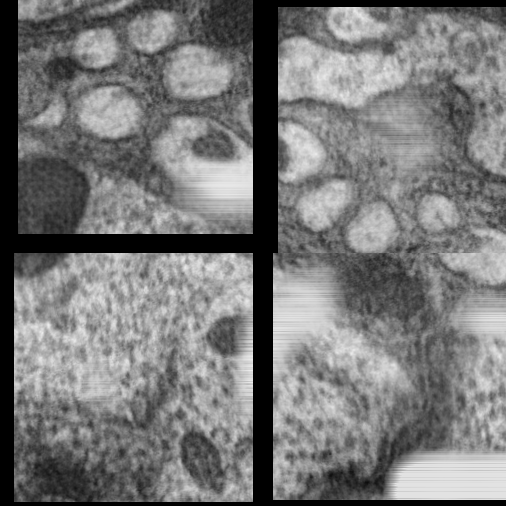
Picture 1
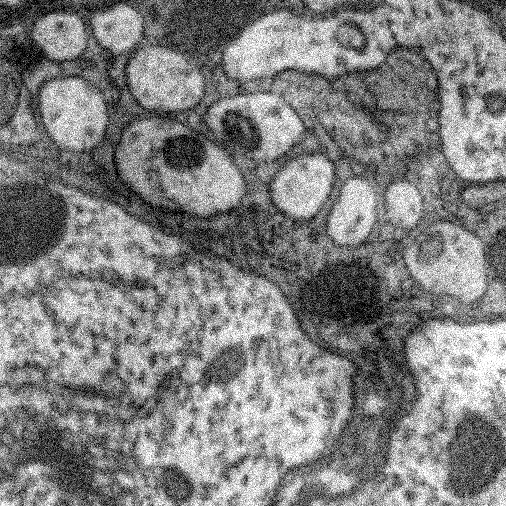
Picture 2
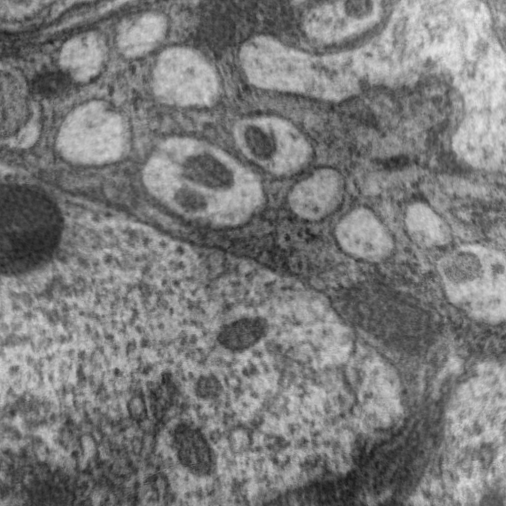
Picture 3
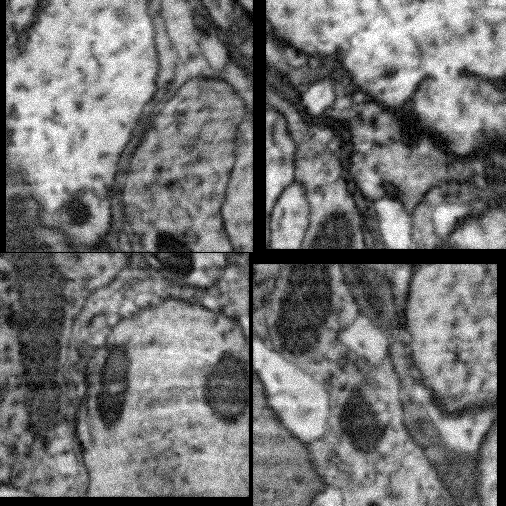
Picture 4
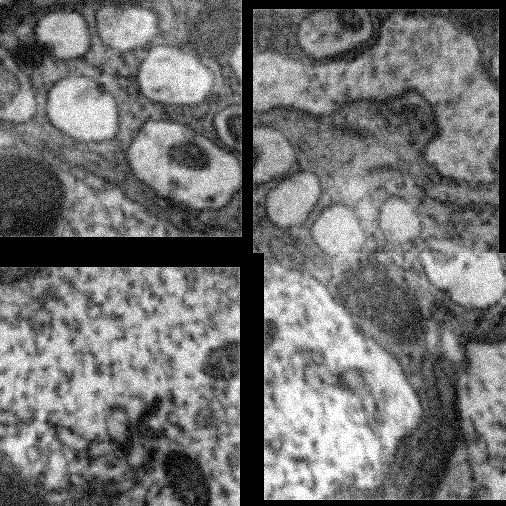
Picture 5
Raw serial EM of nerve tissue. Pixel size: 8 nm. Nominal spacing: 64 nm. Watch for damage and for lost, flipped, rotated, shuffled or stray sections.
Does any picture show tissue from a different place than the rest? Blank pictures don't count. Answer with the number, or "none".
4

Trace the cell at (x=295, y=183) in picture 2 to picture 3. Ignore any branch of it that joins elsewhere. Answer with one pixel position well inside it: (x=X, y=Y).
(x=314, y=197)

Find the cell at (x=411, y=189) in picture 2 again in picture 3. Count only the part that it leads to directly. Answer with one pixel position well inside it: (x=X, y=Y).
(x=427, y=228)

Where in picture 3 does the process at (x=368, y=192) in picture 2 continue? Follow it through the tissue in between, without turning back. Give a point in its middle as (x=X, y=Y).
(x=363, y=236)

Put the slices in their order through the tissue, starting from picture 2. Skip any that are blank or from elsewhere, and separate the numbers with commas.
2, 1, 5, 3

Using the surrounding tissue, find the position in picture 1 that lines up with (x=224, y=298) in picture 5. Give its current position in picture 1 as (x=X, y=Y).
(x=246, y=271)

